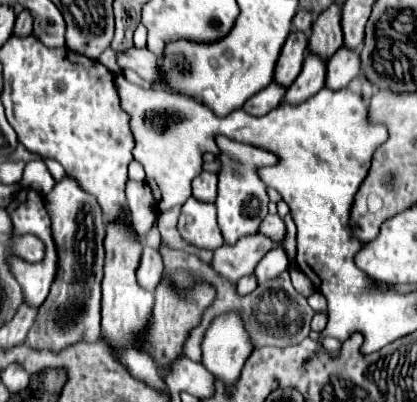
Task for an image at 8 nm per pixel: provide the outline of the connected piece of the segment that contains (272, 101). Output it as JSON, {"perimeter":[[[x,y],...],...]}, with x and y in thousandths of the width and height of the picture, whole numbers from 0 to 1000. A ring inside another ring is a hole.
{"perimeter":[[[655,201],[655,206],[650,206],[645,216],[635,216],[621,236],[602,241],[602,246],[583,261],[583,271],[592,271],[592,281],[612,281],[612,286],[645,281],[650,271],[659,271],[659,266],[674,261],[683,231],[688,231],[688,216],[679,216],[679,211],[669,211],[669,206]]]}

